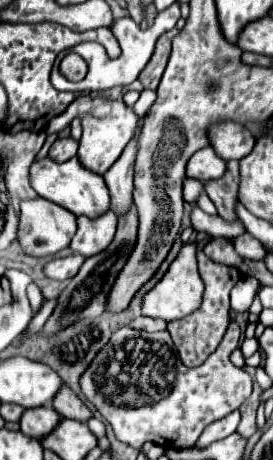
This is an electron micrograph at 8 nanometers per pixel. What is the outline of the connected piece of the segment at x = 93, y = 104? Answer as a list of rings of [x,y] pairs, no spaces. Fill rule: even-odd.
[[[82,96],[80,100],[72,102],[68,110],[56,118],[56,122],[72,122],[72,118],[82,120],[82,138],[80,138],[80,148],[78,148],[78,160],[84,168],[104,174],[122,154],[124,146],[132,140],[138,124],[138,116],[128,108],[122,100],[108,100],[108,98],[90,98]]]

